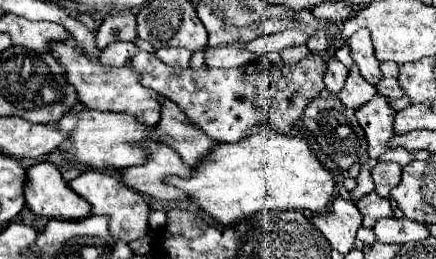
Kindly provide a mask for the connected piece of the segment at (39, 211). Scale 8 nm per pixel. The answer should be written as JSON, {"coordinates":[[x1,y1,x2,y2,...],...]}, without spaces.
{"coordinates":[[51,162,31,166,23,190,25,206,37,216,51,220,81,220,91,212,91,206,67,186,61,172]]}

